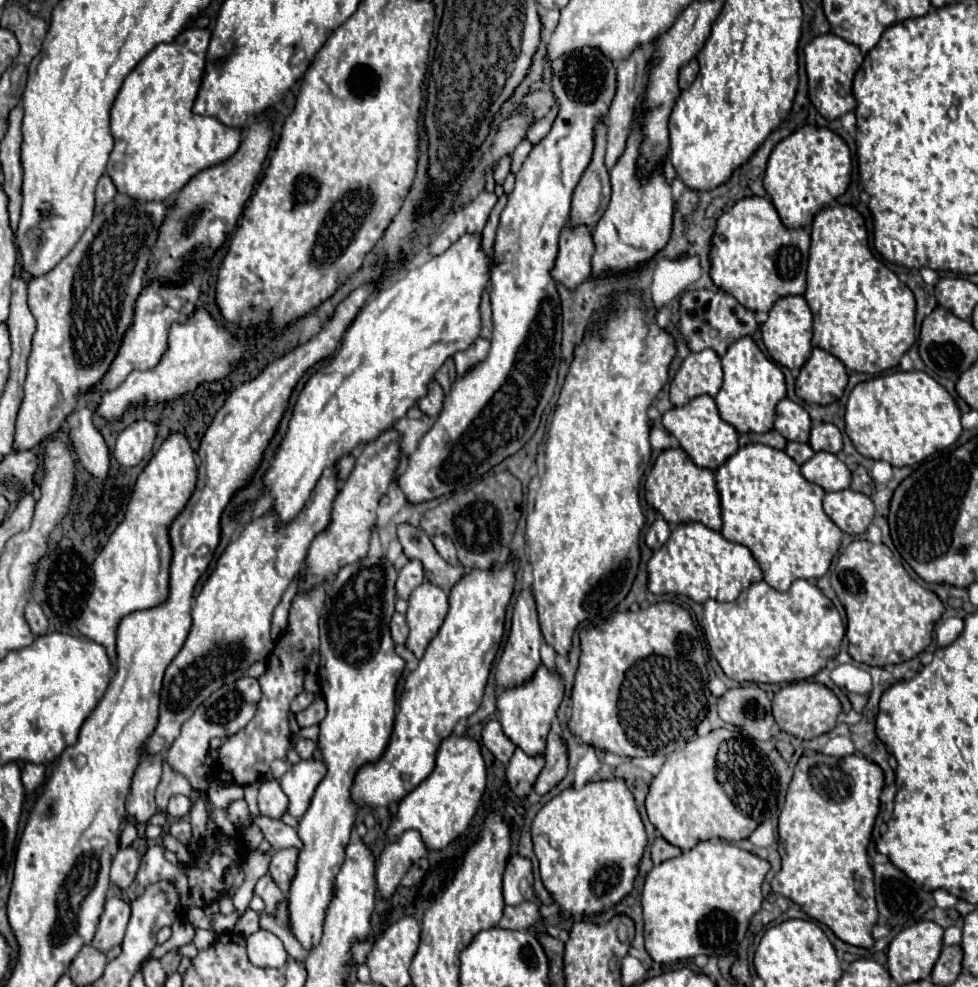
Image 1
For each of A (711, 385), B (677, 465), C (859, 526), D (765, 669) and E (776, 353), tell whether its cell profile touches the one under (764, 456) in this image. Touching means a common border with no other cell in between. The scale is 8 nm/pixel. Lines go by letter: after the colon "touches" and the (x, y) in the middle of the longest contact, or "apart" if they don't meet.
A: apart
B: touches (719, 499)
C: touches (829, 517)
D: touches (789, 586)
E: apart

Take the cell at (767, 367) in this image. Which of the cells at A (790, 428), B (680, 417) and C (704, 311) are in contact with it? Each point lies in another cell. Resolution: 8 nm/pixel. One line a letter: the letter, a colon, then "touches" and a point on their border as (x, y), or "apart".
A: touches (775, 410)
B: touches (723, 419)
C: touches (733, 343)

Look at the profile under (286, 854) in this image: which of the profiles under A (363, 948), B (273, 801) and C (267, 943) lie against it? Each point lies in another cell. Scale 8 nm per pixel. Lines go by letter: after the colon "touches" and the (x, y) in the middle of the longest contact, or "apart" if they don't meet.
A: apart
B: apart
C: apart

